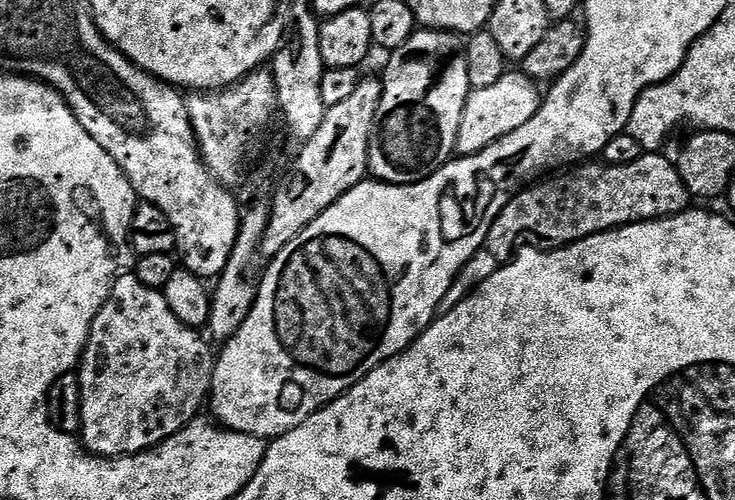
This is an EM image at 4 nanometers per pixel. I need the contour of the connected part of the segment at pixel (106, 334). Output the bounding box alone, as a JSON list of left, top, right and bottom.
[78,274,216,458]

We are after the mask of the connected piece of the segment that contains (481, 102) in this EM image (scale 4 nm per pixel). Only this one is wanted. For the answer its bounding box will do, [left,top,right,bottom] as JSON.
[456,70,542,156]

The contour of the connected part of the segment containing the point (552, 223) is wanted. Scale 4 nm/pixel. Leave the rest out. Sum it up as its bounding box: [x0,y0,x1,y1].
[486,154,690,265]

